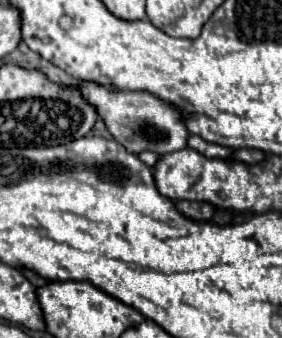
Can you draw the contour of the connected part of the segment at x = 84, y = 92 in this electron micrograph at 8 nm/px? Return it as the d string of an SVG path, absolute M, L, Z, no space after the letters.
M79 80L75 84L81 98L91 104L97 112L97 116L103 120L109 134L131 154L141 154L145 150L151 150L155 154L171 154L177 150L183 150L187 146L187 128L181 120L181 114L177 108L157 100L149 92L125 92L125 90L111 90L109 86L91 82L91 80Z

